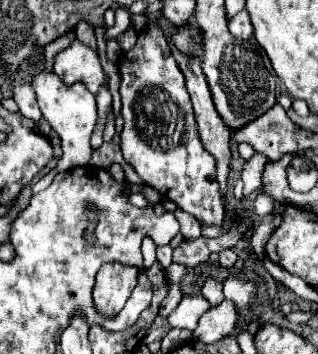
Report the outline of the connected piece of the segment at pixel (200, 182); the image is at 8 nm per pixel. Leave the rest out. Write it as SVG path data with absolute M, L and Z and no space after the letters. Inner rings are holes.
M146 26L138 34L136 46L120 56L118 66L122 74L120 96L124 128L120 134L120 150L124 160L146 184L192 214L200 224L222 226L224 204L216 182L214 158L200 144L184 76L162 32Z

